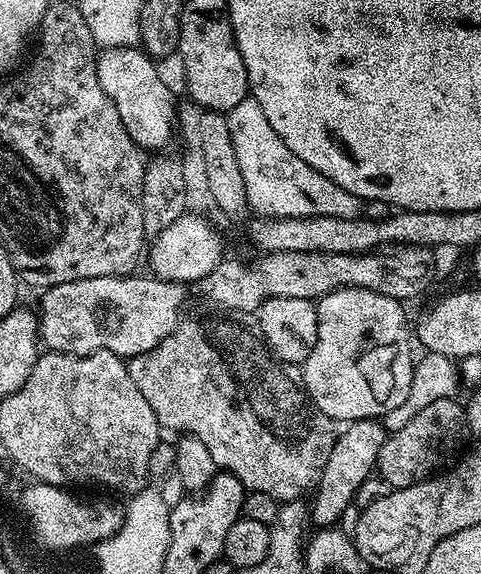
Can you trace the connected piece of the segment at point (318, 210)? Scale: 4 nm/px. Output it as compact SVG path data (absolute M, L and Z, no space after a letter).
M244 98L226 116L248 206L254 213L265 218L336 216L353 220L365 212L365 202L338 187L338 183L326 179L326 175L314 171L314 167L302 163L302 159L278 139L278 131L270 127L270 121L256 100Z

